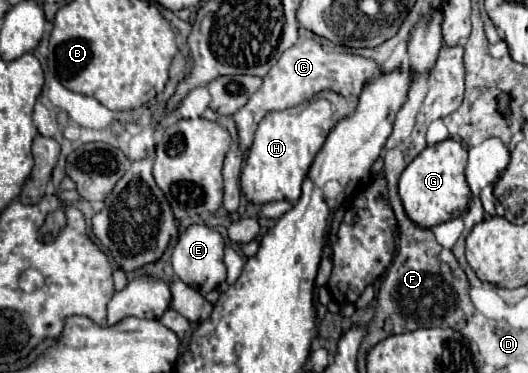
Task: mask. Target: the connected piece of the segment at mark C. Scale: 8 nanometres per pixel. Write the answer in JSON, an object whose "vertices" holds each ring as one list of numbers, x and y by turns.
{"vertices":[[302,40,288,48,282,58,272,66,272,70,264,76,262,86,250,96,248,104,232,114,232,120,238,130,238,148,242,154,246,154,252,146,252,136,260,124,260,120,268,112,280,112,284,108,294,108,296,104,312,100,322,90,332,90,342,96,360,94,364,86,374,78,376,62,366,60,362,56,350,54,350,52,326,52,318,42,314,40]]}

